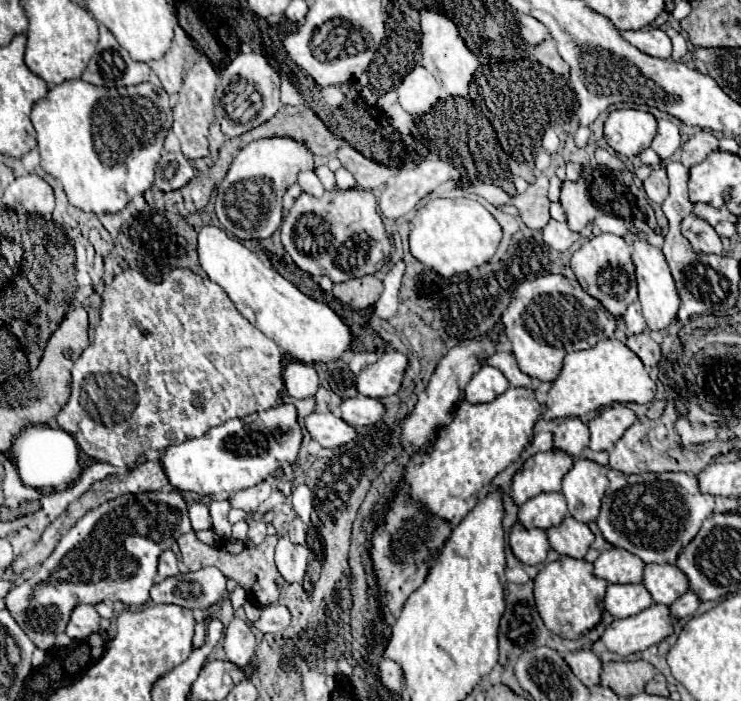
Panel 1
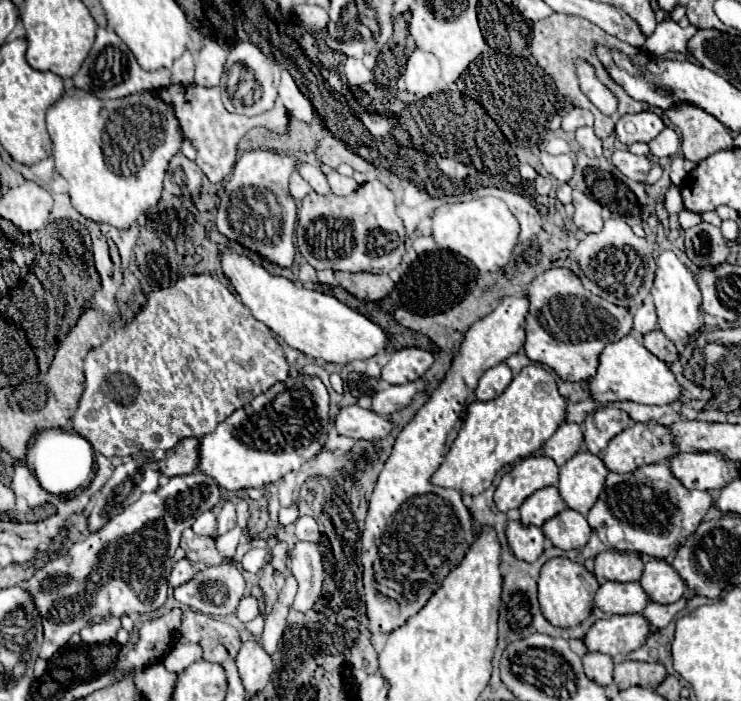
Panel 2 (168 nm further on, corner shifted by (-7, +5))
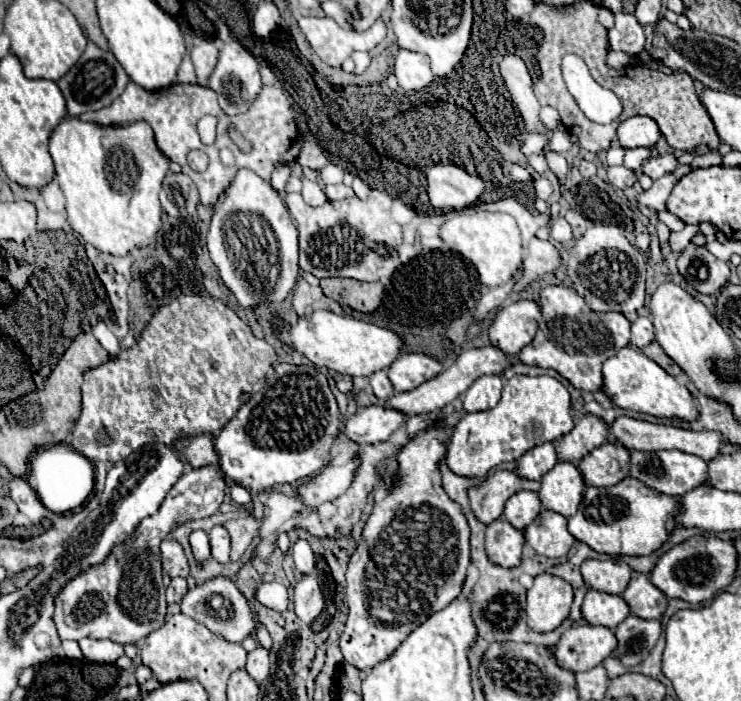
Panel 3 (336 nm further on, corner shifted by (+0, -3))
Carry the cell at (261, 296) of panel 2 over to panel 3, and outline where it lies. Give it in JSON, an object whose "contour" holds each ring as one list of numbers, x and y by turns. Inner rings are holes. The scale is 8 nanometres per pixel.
{"contour":[[319,310,311,318,299,318,297,324,275,324,279,338,305,354,315,366,325,366,347,376,371,376,377,370,387,370,401,356,401,338,389,330,353,316,337,315]]}

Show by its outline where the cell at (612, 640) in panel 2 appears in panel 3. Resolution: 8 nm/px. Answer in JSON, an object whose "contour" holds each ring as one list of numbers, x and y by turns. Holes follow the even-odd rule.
{"contour":[[571,626,553,648,553,658,569,672,585,672,601,664,617,648,617,638,603,626]]}

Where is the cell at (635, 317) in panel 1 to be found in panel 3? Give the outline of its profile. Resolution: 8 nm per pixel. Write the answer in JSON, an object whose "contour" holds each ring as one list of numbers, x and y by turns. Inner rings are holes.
{"contour":[[641,316,631,324,631,346,645,348,649,342,653,342,653,336,655,336,655,328,649,318]]}

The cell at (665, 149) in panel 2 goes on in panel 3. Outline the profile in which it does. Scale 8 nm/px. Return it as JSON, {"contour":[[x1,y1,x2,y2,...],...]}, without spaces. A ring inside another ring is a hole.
{"contour":[[635,148,635,150,627,150,625,152,625,160,623,166,629,170,639,170,643,166,643,162,653,154,653,150,649,148]]}

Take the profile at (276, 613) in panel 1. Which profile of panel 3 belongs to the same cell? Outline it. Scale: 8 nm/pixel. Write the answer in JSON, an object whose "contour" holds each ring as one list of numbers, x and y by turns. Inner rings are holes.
{"contour":[[303,576,297,582,293,592,293,602,295,602,295,614,305,624,311,624,323,612,325,602,323,602,323,594,315,576]]}

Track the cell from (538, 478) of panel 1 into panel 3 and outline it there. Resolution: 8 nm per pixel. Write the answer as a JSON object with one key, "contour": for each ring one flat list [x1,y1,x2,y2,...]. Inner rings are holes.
{"contour":[[493,472,489,474,479,486,469,488,469,504,473,508,473,514,483,524,491,524,503,514,503,506,519,490,539,490,539,482,523,480,515,472]]}

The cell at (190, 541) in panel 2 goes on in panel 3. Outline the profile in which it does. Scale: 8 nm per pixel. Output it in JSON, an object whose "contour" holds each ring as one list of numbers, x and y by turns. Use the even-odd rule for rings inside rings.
{"contour":[[171,538,161,542,161,566,169,578,175,578,175,576,187,578,189,564,187,564,187,558,185,558,179,542,175,542]]}

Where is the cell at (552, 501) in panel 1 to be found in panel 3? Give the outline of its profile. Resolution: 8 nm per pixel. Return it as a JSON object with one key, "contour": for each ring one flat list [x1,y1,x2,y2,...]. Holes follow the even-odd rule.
{"contour":[[521,490,515,492,507,502,503,510,503,518,513,524,517,530,523,530,529,526,541,512,541,500,535,492,531,490]]}

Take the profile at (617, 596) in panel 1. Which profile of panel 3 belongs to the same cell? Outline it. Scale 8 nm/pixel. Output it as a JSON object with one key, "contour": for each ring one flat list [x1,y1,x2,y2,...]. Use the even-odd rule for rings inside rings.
{"contour":[[589,588,581,604,581,614,591,626,605,626,609,630,615,630,617,624,621,624,631,612,621,596]]}

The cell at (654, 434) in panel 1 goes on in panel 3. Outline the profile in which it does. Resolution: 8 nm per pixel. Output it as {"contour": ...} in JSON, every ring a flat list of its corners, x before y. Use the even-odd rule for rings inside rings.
{"contour":[[607,442,593,448,577,468,581,468,585,486,615,486,629,474,629,450]]}

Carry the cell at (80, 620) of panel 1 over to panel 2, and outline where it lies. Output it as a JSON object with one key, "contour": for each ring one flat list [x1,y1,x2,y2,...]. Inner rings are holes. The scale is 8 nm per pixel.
{"contour":[[112,616,112,618,108,618,108,620,102,620,102,622,98,622,98,624,92,624,92,626,88,626,88,628,82,628,82,630,80,630,80,636,82,636,82,642,84,642,84,644,110,642,110,640,114,640,118,628,120,628,120,620]]}

